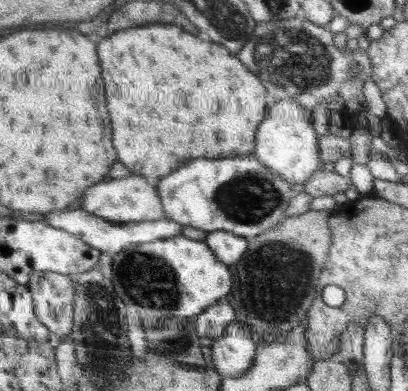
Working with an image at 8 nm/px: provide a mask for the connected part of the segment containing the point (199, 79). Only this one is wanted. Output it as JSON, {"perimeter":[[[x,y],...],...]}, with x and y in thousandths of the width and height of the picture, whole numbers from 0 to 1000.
{"perimeter":[[[353,64],[255,95],[240,110],[240,141],[279,330],[275,366],[289,412],[324,442],[380,463],[466,407],[608,396],[625,379],[632,322],[654,292],[654,238],[635,197],[544,115],[490,105],[431,64]]]}

